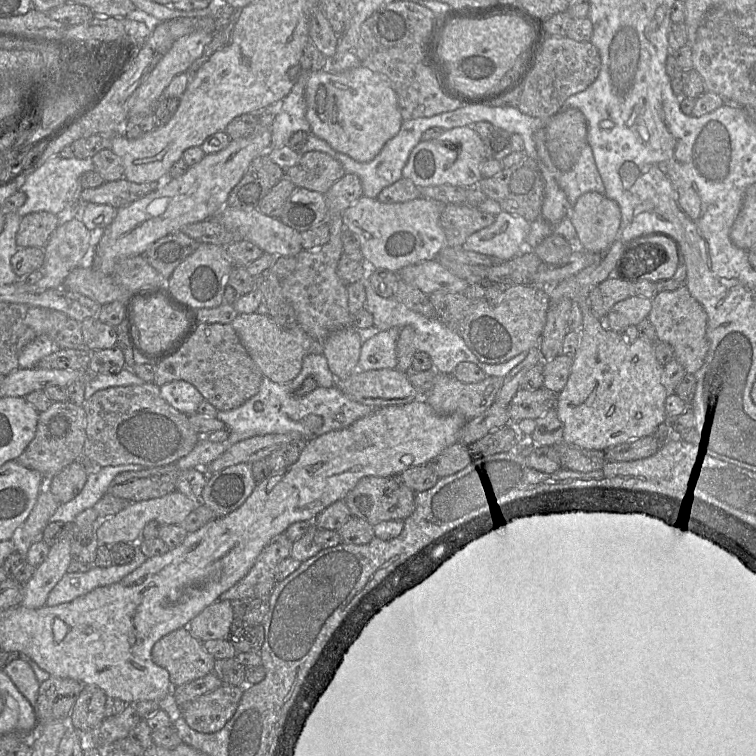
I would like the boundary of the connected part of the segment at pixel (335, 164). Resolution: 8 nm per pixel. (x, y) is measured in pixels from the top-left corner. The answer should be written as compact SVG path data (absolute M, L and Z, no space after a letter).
M321 151L302 154L296 165L285 170L285 176L296 188L322 194L345 174L343 165L338 160Z

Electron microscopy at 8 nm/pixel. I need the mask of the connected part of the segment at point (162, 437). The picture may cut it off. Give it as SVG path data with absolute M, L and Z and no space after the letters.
M154 383L99 390L84 401L83 408L86 414L83 458L99 467L134 464L147 469L166 466L189 454L200 438L189 416L169 405Z

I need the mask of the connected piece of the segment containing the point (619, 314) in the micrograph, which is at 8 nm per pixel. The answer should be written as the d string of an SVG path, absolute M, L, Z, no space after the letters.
M631 296L617 302L605 317L605 325L612 331L622 332L631 325L637 326L647 318L652 307L652 299Z

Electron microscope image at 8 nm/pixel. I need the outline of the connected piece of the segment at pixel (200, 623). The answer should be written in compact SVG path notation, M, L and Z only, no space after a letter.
M217 600L204 608L183 628L201 642L227 639L233 620L231 603Z

